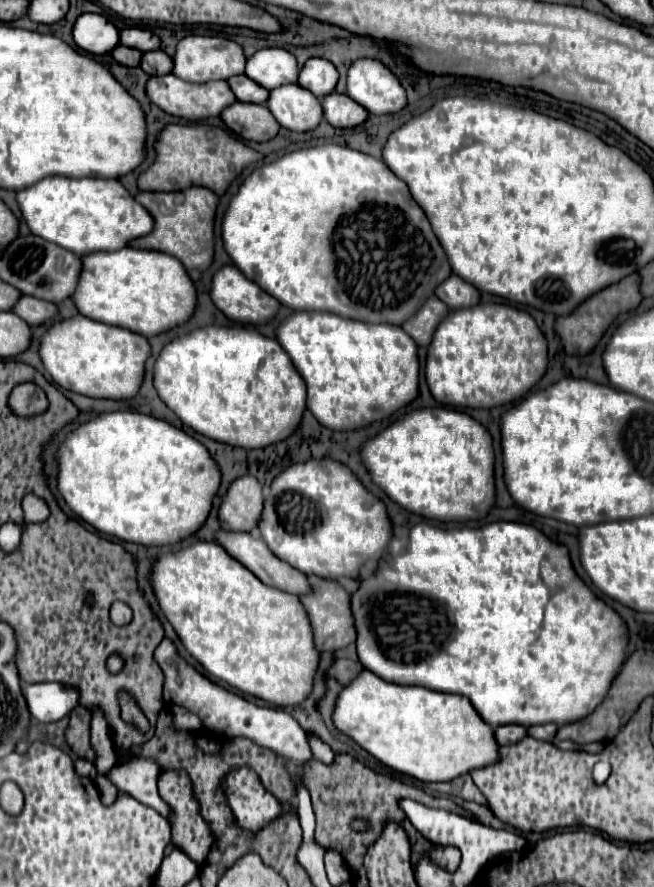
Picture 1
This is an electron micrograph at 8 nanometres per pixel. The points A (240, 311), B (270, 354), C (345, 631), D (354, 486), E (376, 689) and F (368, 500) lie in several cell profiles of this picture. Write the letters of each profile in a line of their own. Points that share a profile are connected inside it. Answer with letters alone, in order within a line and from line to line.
A
B
C
D F
E

